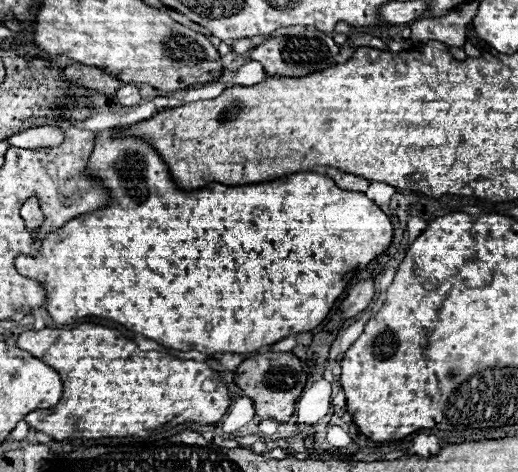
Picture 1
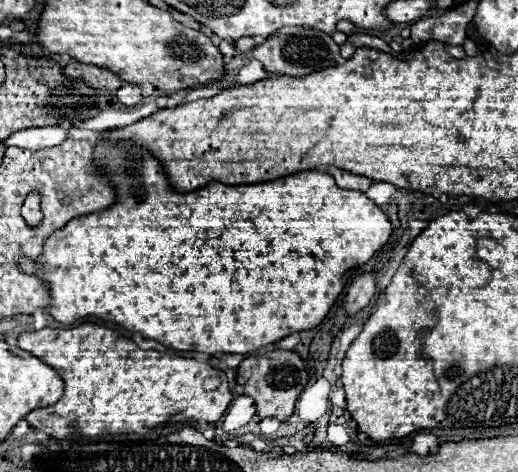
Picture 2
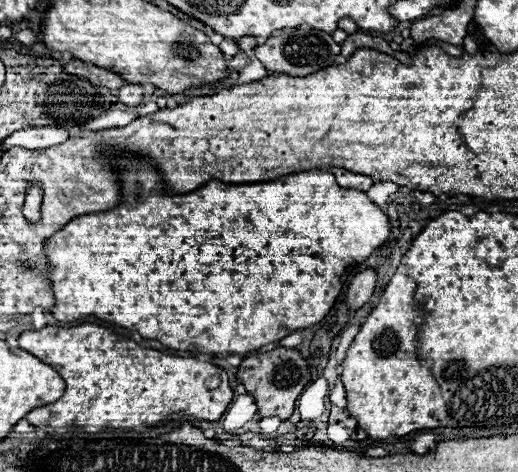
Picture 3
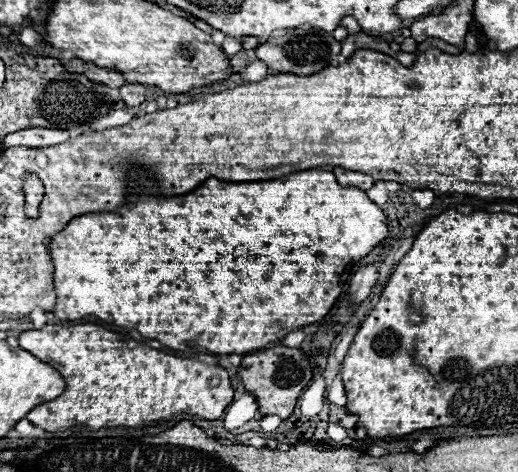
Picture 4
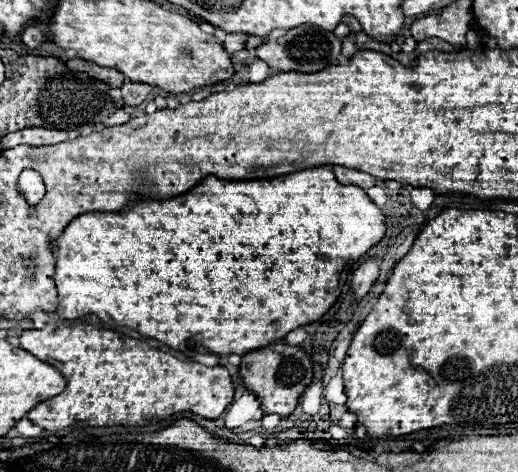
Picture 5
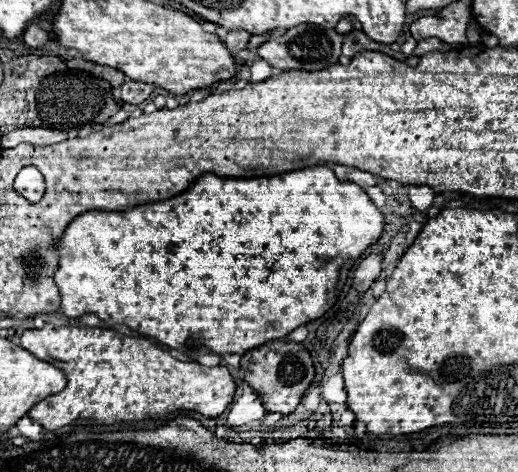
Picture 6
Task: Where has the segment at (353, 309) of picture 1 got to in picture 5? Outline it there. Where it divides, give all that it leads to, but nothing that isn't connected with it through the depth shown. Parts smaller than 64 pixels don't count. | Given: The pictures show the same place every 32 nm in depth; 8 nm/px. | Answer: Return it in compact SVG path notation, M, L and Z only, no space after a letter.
M370 258L360 264L360 268L352 276L352 290L358 300L370 292L378 274L380 274L380 260L378 258Z

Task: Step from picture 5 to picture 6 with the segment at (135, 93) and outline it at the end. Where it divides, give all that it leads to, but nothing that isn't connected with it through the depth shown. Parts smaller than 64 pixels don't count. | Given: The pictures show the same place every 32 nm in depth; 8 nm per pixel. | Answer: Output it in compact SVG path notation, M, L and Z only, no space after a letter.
M126 80L120 90L122 90L122 100L126 104L142 104L144 100L150 98L150 94L154 92L154 84L144 84L144 82L134 82L134 80Z

